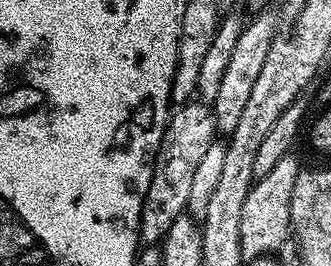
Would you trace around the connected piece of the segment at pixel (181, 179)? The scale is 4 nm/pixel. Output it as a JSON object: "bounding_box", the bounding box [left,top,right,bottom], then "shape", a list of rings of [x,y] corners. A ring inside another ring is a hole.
{"bounding_box":[141,101,218,245],"shape":[[[190,101],[178,106],[169,116],[169,123],[159,145],[159,153],[153,162],[151,189],[143,201],[141,214],[141,243],[157,245],[165,238],[167,229],[175,217],[186,214],[191,197],[191,184],[195,177],[199,160],[218,138],[217,122],[212,110],[204,102]],[[205,106],[205,107],[204,107]]]}

